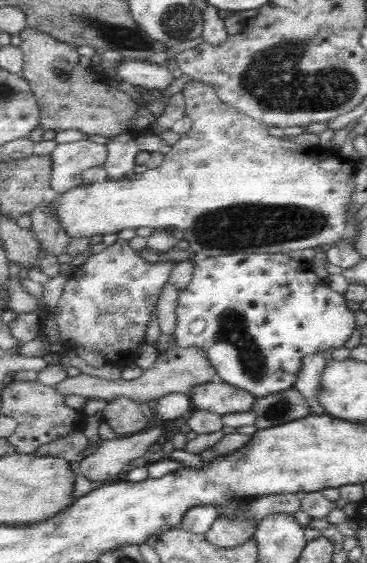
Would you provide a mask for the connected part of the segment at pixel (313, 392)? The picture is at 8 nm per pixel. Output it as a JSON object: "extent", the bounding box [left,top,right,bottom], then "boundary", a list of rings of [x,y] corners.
{"extent":[294,353,327,416],"boundary":[[[315,353],[303,359],[302,370],[297,376],[294,390],[297,390],[309,405],[309,415],[323,416],[327,414],[320,401],[321,378],[327,362],[321,353]]]}

